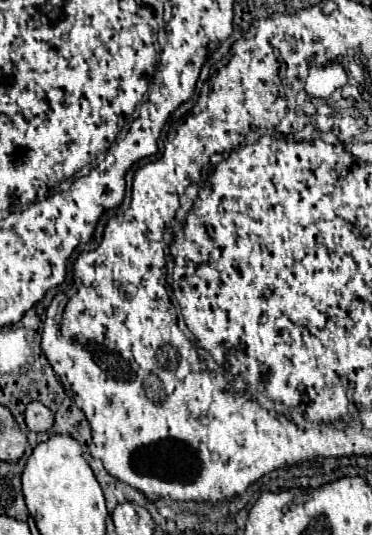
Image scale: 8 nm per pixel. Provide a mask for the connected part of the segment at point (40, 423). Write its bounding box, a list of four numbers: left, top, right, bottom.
[26,401,54,433]

